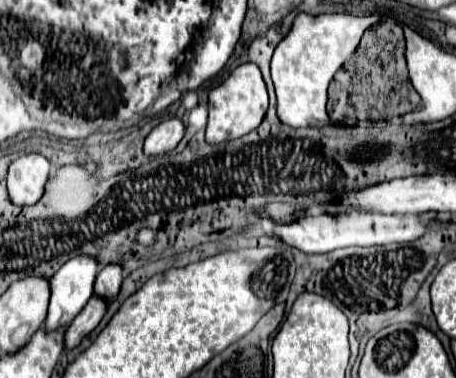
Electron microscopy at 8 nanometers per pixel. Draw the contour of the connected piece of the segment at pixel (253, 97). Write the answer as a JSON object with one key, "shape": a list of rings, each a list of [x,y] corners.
{"shape":[[[247,62],[237,66],[229,78],[209,92],[209,124],[207,124],[207,142],[233,140],[249,134],[249,130],[261,124],[261,116],[267,110],[267,86],[263,82],[261,70],[257,64]]]}

